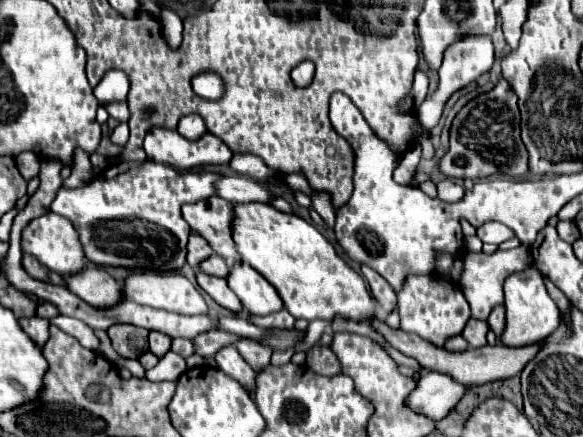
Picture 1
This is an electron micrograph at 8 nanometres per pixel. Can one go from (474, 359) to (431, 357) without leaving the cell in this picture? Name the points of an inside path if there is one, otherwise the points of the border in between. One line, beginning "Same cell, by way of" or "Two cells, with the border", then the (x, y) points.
Same cell, by way of (452, 362)

